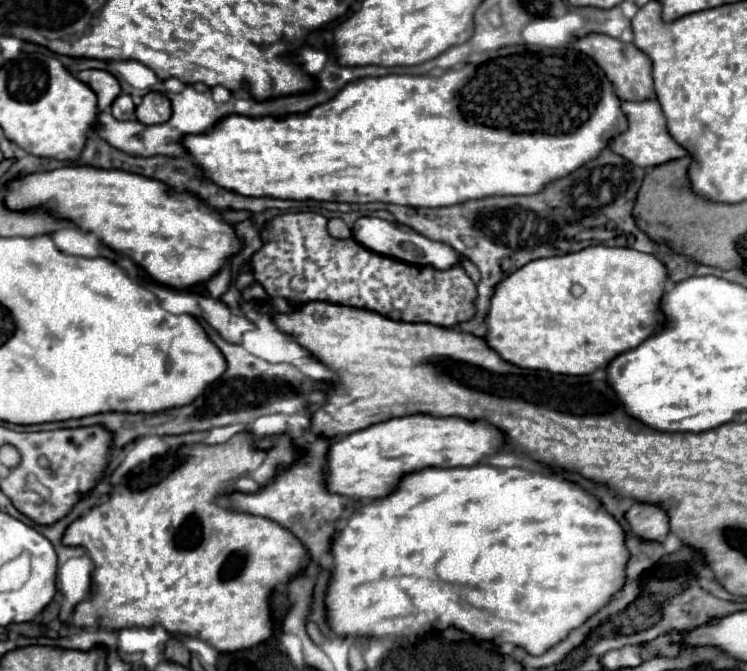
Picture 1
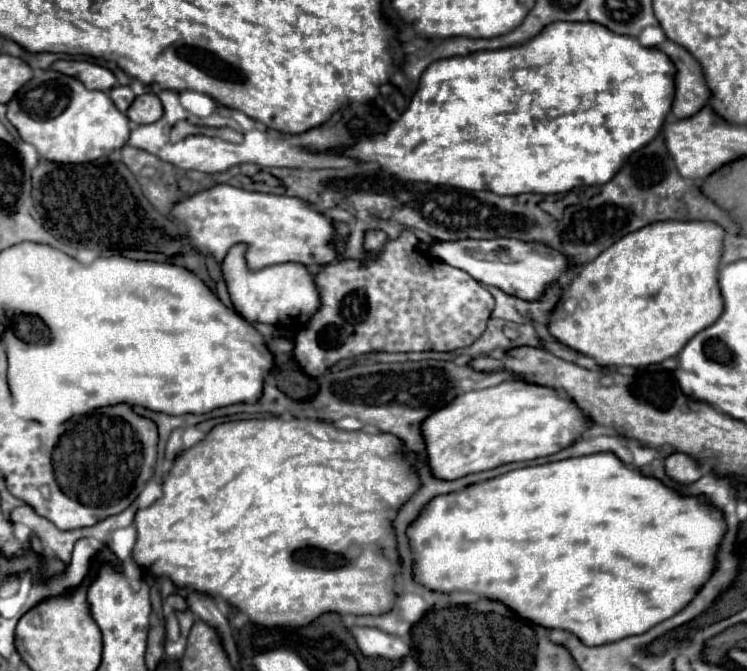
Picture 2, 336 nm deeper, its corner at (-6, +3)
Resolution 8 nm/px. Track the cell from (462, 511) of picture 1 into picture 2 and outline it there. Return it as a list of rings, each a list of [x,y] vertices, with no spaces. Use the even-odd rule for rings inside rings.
[[[602,452],[602,454],[566,458],[542,466],[526,466],[526,468],[510,470],[502,476],[478,484],[470,484],[460,492],[436,496],[408,524],[406,536],[412,552],[414,580],[424,588],[444,594],[448,592],[482,594],[488,600],[502,602],[520,618],[536,626],[566,630],[572,632],[586,646],[600,646],[600,644],[622,640],[632,634],[642,634],[652,626],[656,626],[658,622],[670,618],[670,614],[682,610],[682,606],[686,606],[686,602],[694,598],[694,590],[698,590],[698,586],[702,586],[702,582],[710,578],[710,570],[714,570],[714,554],[724,536],[724,530],[726,526],[722,526],[722,518],[718,518],[718,514],[710,510],[710,506],[702,506],[698,498],[682,498],[672,488],[666,488],[660,480],[642,476],[638,470],[632,470],[624,462],[620,462],[614,454]]]

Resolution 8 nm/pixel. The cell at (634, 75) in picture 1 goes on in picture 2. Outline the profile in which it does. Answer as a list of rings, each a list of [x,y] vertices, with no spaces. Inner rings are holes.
[[[664,40],[656,48],[662,50],[676,66],[676,80],[674,80],[676,94],[674,94],[672,114],[676,118],[688,118],[696,114],[702,106],[706,106],[710,96],[700,64],[694,58],[694,66],[692,66],[692,54],[670,40]]]

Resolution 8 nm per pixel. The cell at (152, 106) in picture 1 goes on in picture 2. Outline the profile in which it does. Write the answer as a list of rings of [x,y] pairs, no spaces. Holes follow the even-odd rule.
[[[146,92],[146,94],[138,96],[138,98],[132,102],[132,106],[130,106],[130,110],[128,110],[126,114],[128,114],[128,118],[130,118],[132,122],[136,122],[136,124],[152,124],[152,122],[156,122],[158,118],[162,118],[164,106],[162,106],[162,102],[160,102],[160,98],[158,98],[156,94]]]

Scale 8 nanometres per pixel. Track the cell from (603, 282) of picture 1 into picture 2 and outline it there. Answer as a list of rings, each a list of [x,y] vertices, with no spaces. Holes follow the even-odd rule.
[[[666,220],[630,232],[596,260],[584,264],[564,288],[566,298],[576,300],[576,310],[562,318],[554,314],[548,322],[550,334],[564,346],[594,358],[600,366],[648,366],[672,358],[682,346],[722,314],[722,296],[718,290],[718,266],[722,256],[724,230],[714,222],[678,222]]]

